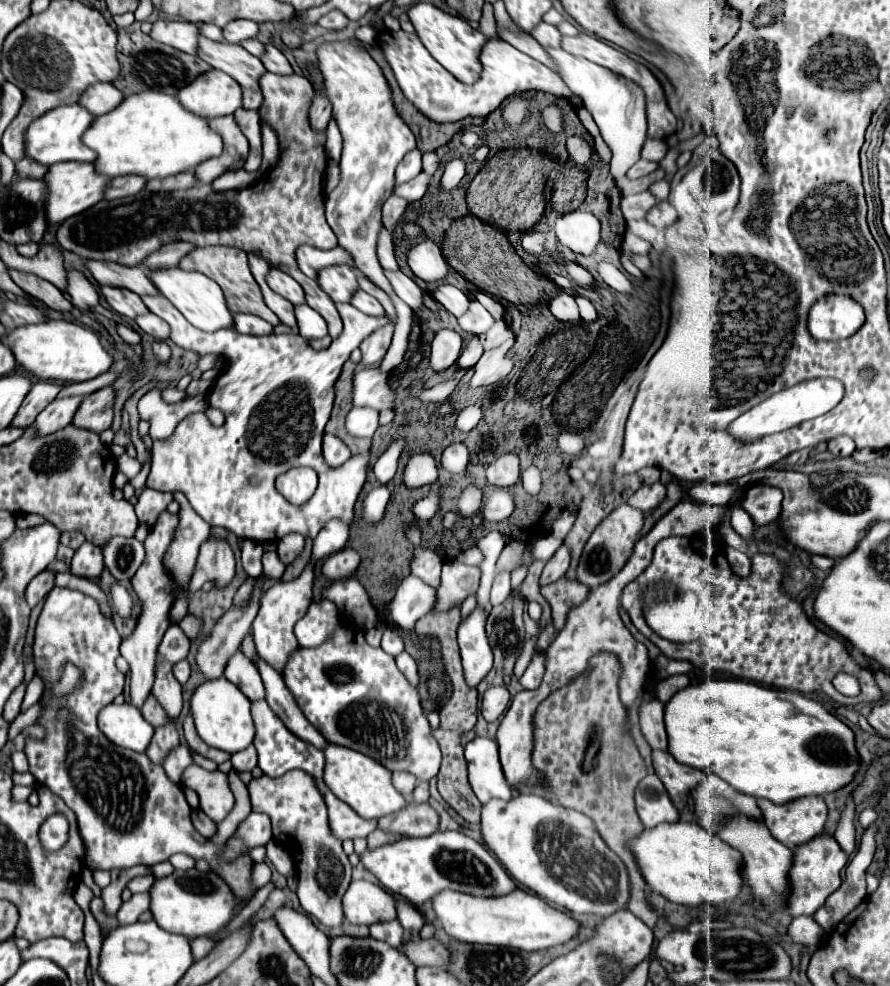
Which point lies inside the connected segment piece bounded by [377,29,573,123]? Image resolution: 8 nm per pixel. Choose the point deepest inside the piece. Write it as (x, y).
(433, 90)

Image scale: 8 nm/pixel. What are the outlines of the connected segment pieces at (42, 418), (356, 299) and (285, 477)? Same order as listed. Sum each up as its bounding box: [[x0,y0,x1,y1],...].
[[33,395,85,435],[351,289,385,317],[277,467,317,499]]

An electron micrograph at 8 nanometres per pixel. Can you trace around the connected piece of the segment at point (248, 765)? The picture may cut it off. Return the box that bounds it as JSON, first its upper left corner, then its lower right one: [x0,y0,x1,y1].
[231,745,257,773]

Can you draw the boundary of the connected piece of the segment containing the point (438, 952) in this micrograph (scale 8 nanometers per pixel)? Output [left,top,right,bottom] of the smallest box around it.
[403,939,449,967]

